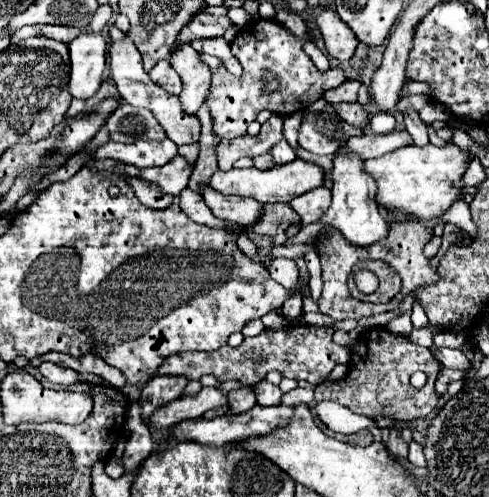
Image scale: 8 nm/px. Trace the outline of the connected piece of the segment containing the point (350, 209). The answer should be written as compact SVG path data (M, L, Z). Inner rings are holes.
M338 154L334 158L334 168L332 168L334 186L332 186L332 204L330 204L330 208L324 212L322 220L316 226L314 224L302 226L302 230L294 238L290 238L288 246L300 244L300 242L310 244L310 240L314 238L314 234L318 234L318 230L322 226L338 228L342 232L342 236L348 242L352 242L354 246L370 246L370 244L382 240L388 234L388 224L386 224L384 216L380 216L378 202L374 202L374 194L376 194L374 178L370 178L370 174L366 174L362 170L362 166L364 166L364 160L358 158L356 154Z

